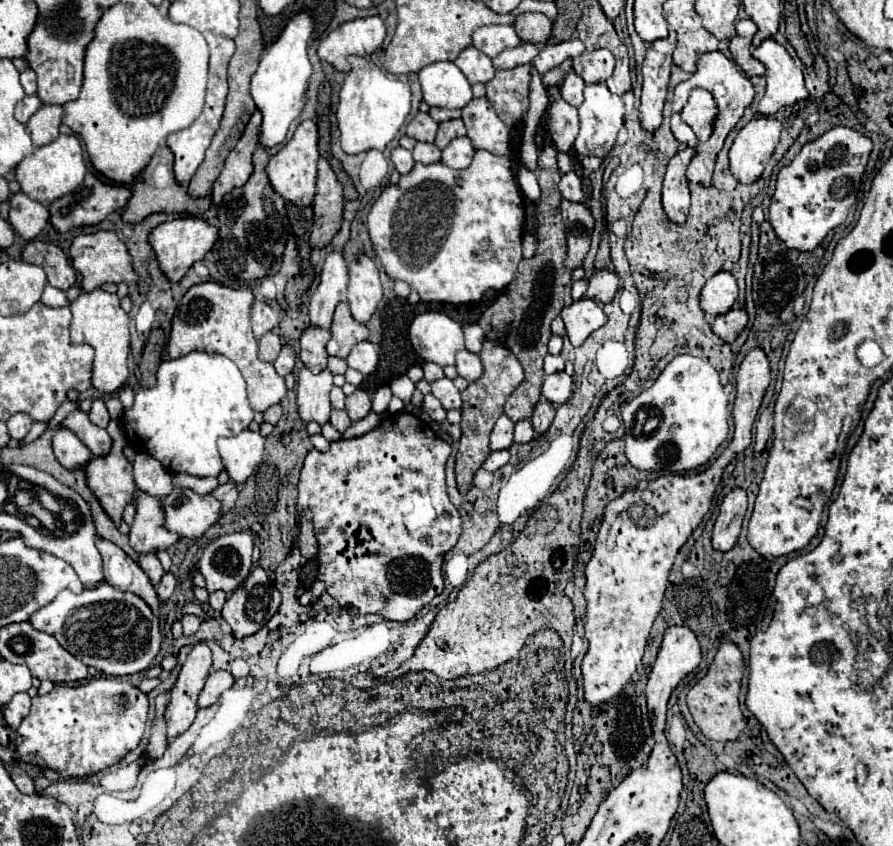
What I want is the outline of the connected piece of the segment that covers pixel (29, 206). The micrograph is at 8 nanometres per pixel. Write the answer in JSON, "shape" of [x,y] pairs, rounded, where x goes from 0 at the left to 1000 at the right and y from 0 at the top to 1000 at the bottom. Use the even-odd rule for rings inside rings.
{"shape":[[[25,226],[13,230],[11,235],[11,254],[9,254],[9,264],[13,266],[13,271],[27,283],[27,285],[36,285],[54,264],[56,252],[54,247],[34,235],[31,230],[27,230]]]}

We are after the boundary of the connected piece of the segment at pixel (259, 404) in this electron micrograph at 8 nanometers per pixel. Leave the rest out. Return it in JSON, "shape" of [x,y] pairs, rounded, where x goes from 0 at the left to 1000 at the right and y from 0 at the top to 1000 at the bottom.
{"shape":[[[224,335],[215,337],[204,351],[199,368],[193,377],[193,391],[188,401],[188,420],[193,424],[204,422],[213,415],[249,417],[260,424],[271,439],[278,453],[278,472],[284,486],[298,486],[300,481],[314,476],[320,467],[318,446],[309,441],[305,429],[289,424],[289,405],[280,387],[280,363],[284,349],[277,340],[261,342],[246,335]]]}

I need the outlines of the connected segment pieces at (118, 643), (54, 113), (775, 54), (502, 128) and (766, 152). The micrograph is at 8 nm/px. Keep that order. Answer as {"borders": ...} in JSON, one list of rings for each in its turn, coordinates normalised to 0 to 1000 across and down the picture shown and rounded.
{"borders":[[[[121,689],[108,696],[94,696],[90,703],[72,696],[58,713],[40,722],[34,736],[43,746],[60,751],[63,758],[94,786],[128,800],[163,793],[177,774],[181,758],[177,729],[168,717],[155,703],[134,699]]],[[[47,124],[29,145],[34,162],[38,167],[38,174],[47,174],[58,169],[67,155],[67,143],[72,138],[72,129],[67,124]]],[[[858,46],[842,65],[858,79],[858,112],[849,124],[853,136],[867,136],[871,129],[905,115],[898,82],[873,51]]],[[[544,115],[529,117],[517,129],[517,143],[524,152],[524,162],[529,164],[531,176],[544,176],[553,183],[569,183],[569,150],[560,143]]],[[[851,138],[835,145],[826,155],[815,178],[815,186],[817,186],[817,202],[829,216],[840,219],[851,212],[860,188],[865,186],[871,171],[873,152],[876,152],[873,143]]]]}

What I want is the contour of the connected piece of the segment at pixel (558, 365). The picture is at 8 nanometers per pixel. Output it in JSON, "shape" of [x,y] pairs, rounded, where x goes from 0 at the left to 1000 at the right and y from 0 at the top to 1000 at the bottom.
{"shape":[[[611,420],[609,439],[611,439],[611,443],[623,441],[623,439],[632,439],[632,424],[627,420]]]}

